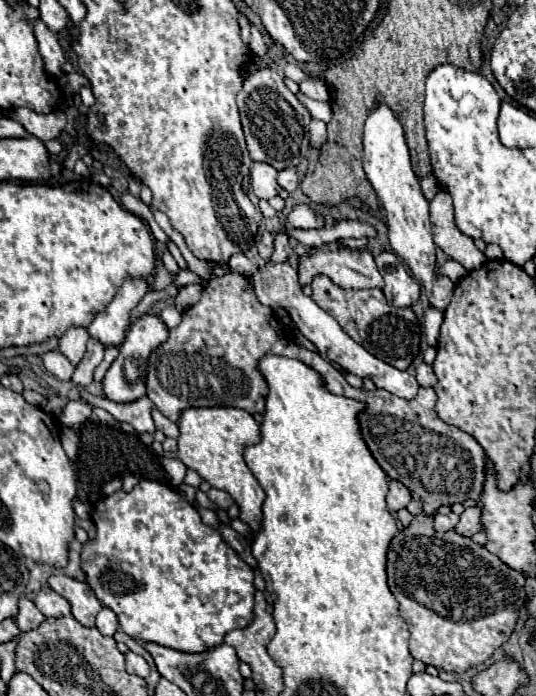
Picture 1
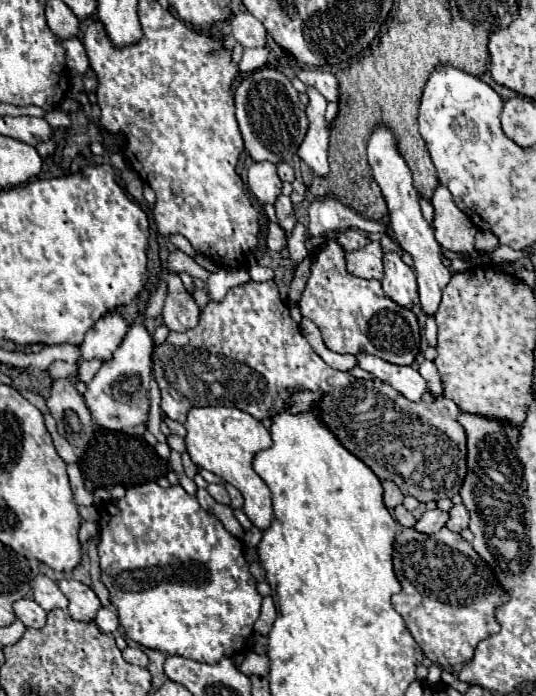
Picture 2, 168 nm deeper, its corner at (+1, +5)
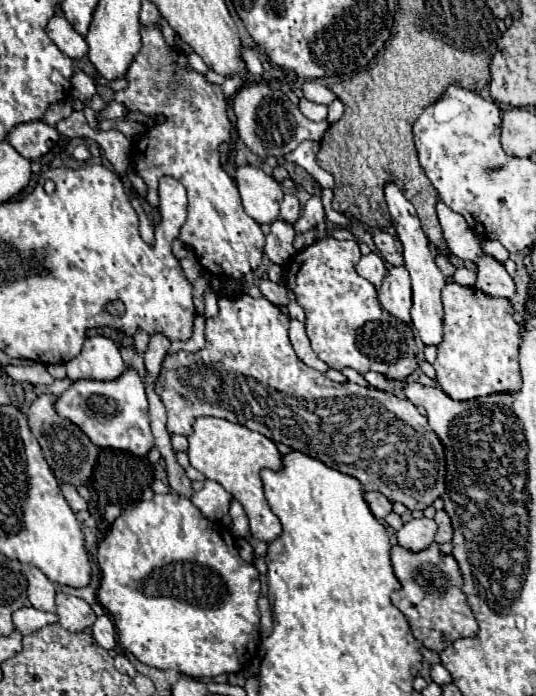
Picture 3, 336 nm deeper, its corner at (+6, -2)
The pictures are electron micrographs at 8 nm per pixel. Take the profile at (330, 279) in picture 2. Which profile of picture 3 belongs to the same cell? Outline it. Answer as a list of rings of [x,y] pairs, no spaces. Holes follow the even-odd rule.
[[[324,238],[314,242],[312,246],[306,246],[304,250],[300,250],[286,266],[284,266],[284,284],[286,288],[290,288],[298,300],[298,304],[304,308],[306,312],[306,334],[312,342],[312,350],[316,352],[316,356],[326,362],[330,368],[334,370],[342,370],[342,368],[354,368],[356,372],[364,374],[368,370],[380,372],[390,380],[398,380],[404,382],[416,368],[418,368],[418,360],[416,360],[416,344],[414,344],[414,334],[412,328],[404,322],[400,322],[398,318],[390,316],[378,302],[376,296],[376,288],[360,278],[356,274],[356,262],[360,260],[360,248],[358,242],[354,240],[336,240],[336,238]]]

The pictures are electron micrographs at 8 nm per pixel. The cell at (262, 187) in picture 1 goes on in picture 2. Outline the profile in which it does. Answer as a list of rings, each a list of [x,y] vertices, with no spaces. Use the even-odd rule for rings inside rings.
[[[269,161],[253,163],[247,171],[247,185],[259,203],[273,203],[281,195],[281,179]]]

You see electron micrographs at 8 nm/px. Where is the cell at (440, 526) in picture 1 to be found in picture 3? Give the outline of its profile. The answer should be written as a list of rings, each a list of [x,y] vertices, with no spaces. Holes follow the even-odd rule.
[[[428,518],[410,520],[396,532],[398,546],[402,546],[410,552],[420,552],[434,542],[436,530],[438,530],[438,526],[434,524],[434,520],[428,520]]]

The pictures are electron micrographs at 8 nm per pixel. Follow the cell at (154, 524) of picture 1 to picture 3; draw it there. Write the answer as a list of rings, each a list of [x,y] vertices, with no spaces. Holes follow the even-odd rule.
[[[156,494],[152,500],[144,500],[140,502],[136,508],[124,508],[120,518],[116,518],[116,522],[110,526],[108,534],[102,538],[102,542],[98,544],[98,564],[102,570],[102,584],[98,590],[98,602],[104,606],[104,610],[110,614],[110,618],[114,620],[120,644],[124,646],[124,650],[132,652],[140,662],[160,668],[160,670],[176,670],[180,674],[186,676],[220,676],[220,674],[234,674],[240,672],[246,662],[250,662],[260,646],[260,612],[258,612],[258,596],[260,596],[260,582],[258,582],[258,570],[254,568],[254,564],[244,562],[238,554],[236,542],[232,532],[222,526],[220,522],[212,522],[206,520],[206,516],[202,516],[202,512],[198,512],[198,508],[194,508],[194,504],[184,498],[184,496],[174,496],[174,494]]]

